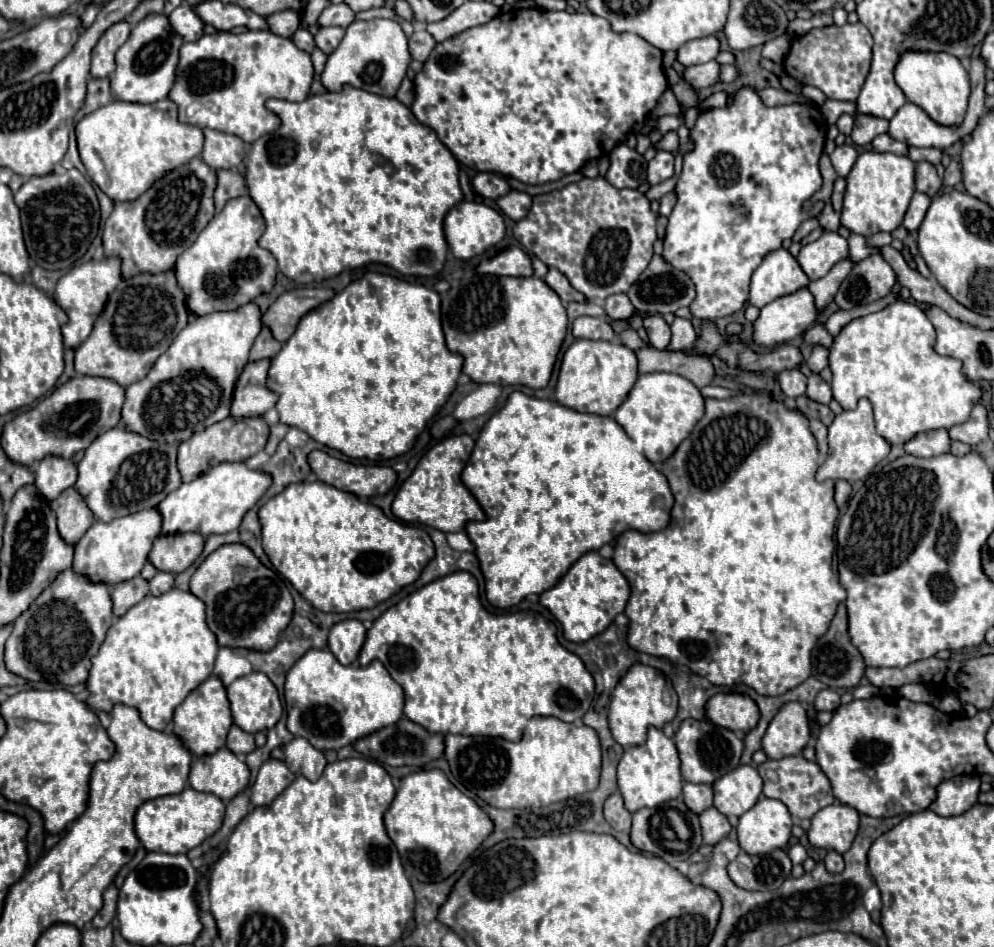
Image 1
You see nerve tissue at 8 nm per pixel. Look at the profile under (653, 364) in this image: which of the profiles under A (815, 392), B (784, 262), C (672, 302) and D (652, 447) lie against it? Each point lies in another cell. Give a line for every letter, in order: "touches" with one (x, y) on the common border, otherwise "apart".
A: apart
B: apart
C: apart
D: touches (673, 373)

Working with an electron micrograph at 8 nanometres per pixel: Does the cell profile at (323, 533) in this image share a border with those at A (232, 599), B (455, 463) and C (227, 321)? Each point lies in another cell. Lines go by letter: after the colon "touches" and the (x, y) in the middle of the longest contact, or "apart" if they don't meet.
A: touches (282, 576)
B: touches (407, 522)
C: apart

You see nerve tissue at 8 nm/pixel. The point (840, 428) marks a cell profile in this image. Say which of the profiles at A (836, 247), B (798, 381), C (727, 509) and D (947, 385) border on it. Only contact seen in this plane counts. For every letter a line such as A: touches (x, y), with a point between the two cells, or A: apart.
A: apart
B: apart
C: touches (823, 480)
D: touches (873, 417)

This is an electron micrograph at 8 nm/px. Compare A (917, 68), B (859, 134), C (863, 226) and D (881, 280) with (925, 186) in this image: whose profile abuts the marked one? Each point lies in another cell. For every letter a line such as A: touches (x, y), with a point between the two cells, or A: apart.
A: apart
B: apart
C: touches (914, 176)
D: apart

